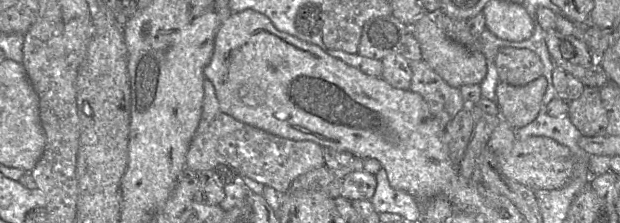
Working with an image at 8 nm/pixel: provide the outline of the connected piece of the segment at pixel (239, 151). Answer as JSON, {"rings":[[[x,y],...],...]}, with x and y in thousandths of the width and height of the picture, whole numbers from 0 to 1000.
{"rings":[[[332,350],[327,395],[326,511],[300,691],[300,749],[315,771],[327,771],[345,762],[355,735],[366,740],[384,780],[439,839],[455,874],[466,857],[477,798],[523,744],[521,659],[515,646],[456,619],[384,543],[356,498],[347,395]]]}

